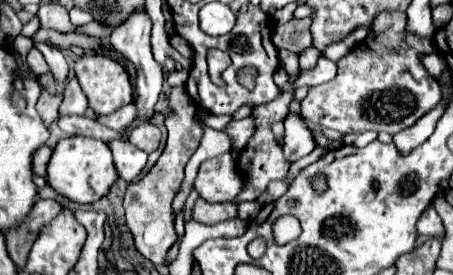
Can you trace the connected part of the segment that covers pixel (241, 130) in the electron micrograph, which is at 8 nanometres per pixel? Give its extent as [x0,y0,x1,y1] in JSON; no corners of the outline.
[224,116,254,152]

